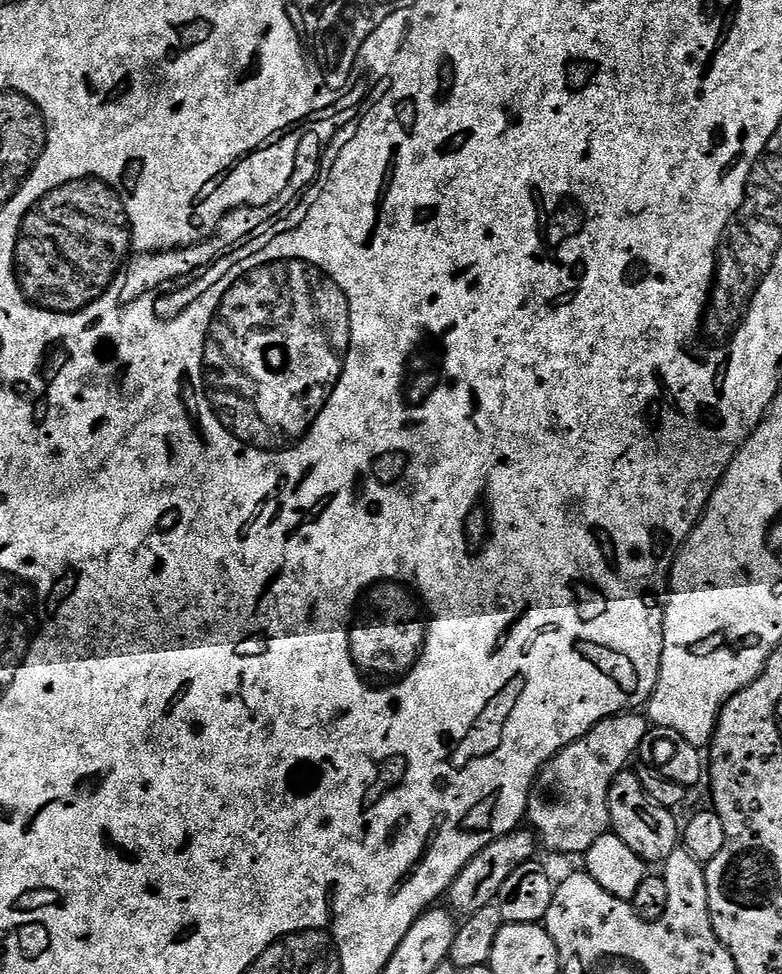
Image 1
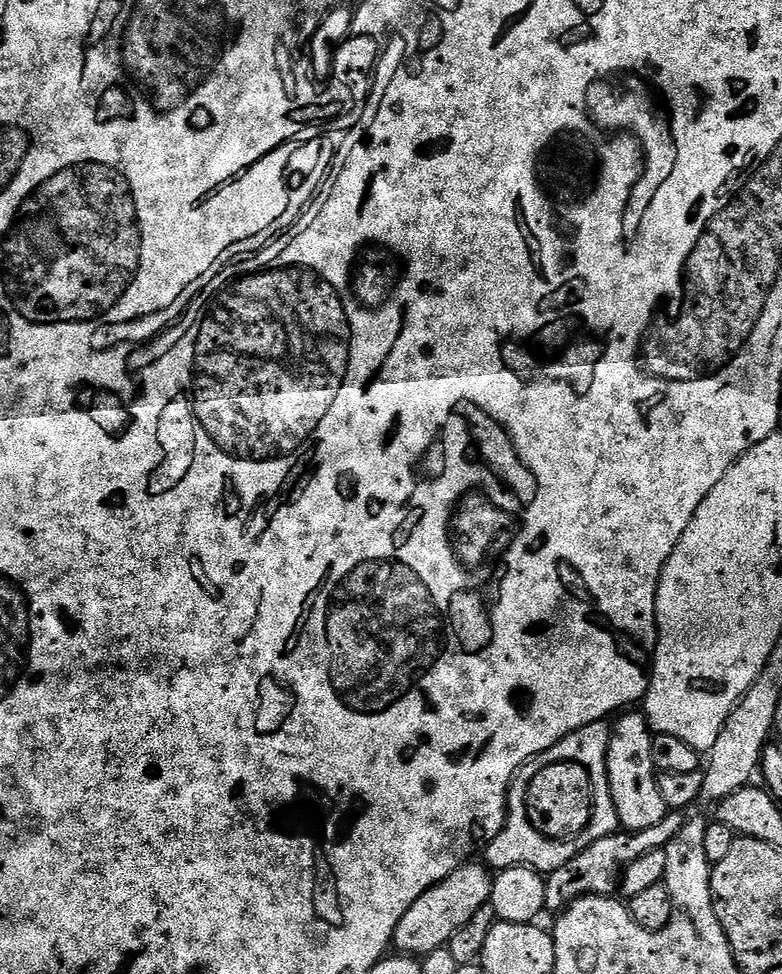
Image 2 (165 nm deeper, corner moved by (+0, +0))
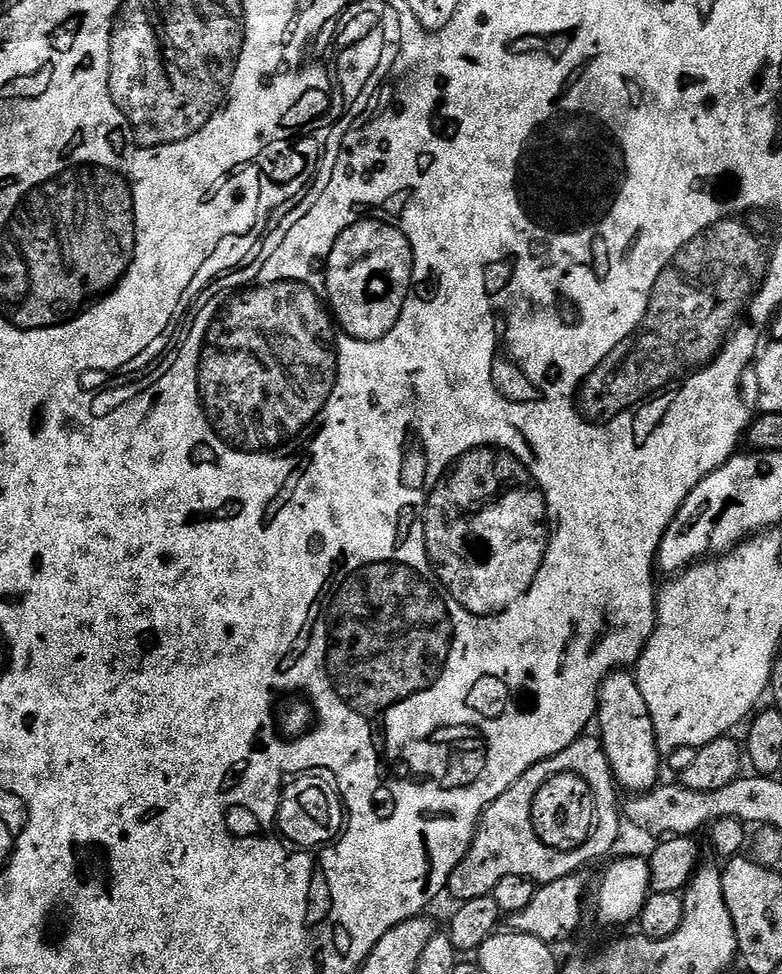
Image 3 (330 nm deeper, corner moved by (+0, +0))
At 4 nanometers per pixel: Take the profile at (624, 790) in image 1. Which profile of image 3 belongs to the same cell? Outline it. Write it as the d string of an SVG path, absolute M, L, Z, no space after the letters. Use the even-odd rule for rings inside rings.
M617 670L609 674L600 687L600 702L598 705L598 739L606 750L606 758L610 762L612 776L617 785L624 788L628 794L639 794L651 792L653 788L661 783L660 768L662 772L662 753L656 744L654 734L654 722L650 719L650 710L646 698L642 698L642 690L638 686L635 675L628 670Z

